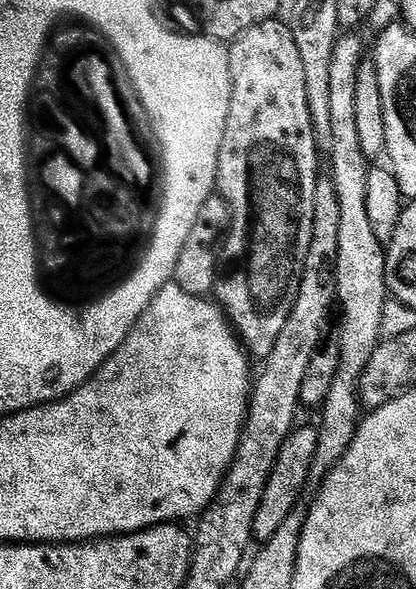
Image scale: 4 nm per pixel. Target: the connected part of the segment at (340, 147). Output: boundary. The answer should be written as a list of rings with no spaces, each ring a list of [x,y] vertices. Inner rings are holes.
[[[344,33],[339,36],[334,45],[334,57],[330,61],[330,133],[332,134],[332,174],[330,180],[336,190],[336,199],[340,206],[340,249],[339,258],[335,267],[335,298],[338,305],[344,310],[344,316],[340,319],[340,359],[337,361],[336,387],[344,387],[344,383],[352,383],[352,379],[360,382],[364,370],[368,367],[370,357],[376,352],[378,340],[382,332],[380,325],[384,320],[384,308],[389,302],[388,279],[386,274],[386,247],[382,244],[381,236],[370,229],[370,217],[366,217],[366,185],[368,184],[368,173],[370,160],[362,153],[362,137],[358,133],[358,124],[354,110],[354,85],[358,83],[358,69],[360,68],[364,55],[364,43],[356,36],[356,33]]]

